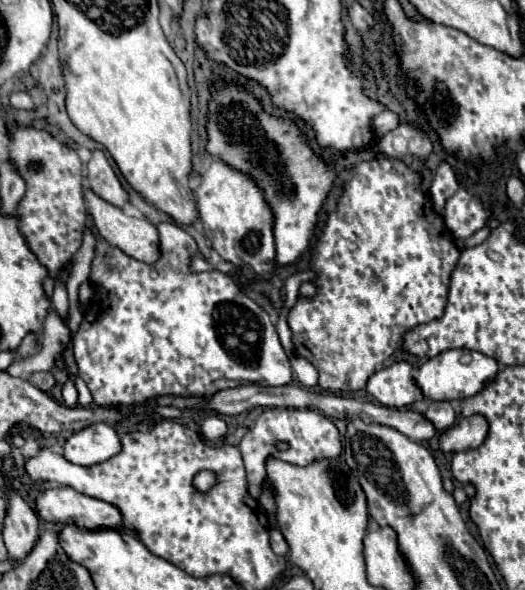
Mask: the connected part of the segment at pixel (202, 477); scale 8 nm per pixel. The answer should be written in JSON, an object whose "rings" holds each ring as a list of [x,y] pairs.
{"rings":[[[201,470],[195,478],[193,478],[193,486],[199,492],[209,492],[213,486],[217,484],[217,476],[211,470]]]}

